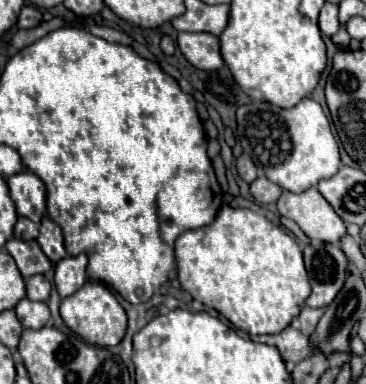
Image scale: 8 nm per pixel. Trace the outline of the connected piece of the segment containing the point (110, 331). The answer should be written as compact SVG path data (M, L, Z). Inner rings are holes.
M85 282L83 288L79 288L75 294L63 298L61 318L75 334L79 334L85 342L95 346L115 346L123 340L127 330L125 310L117 302L117 298L109 292L109 288L99 282Z

